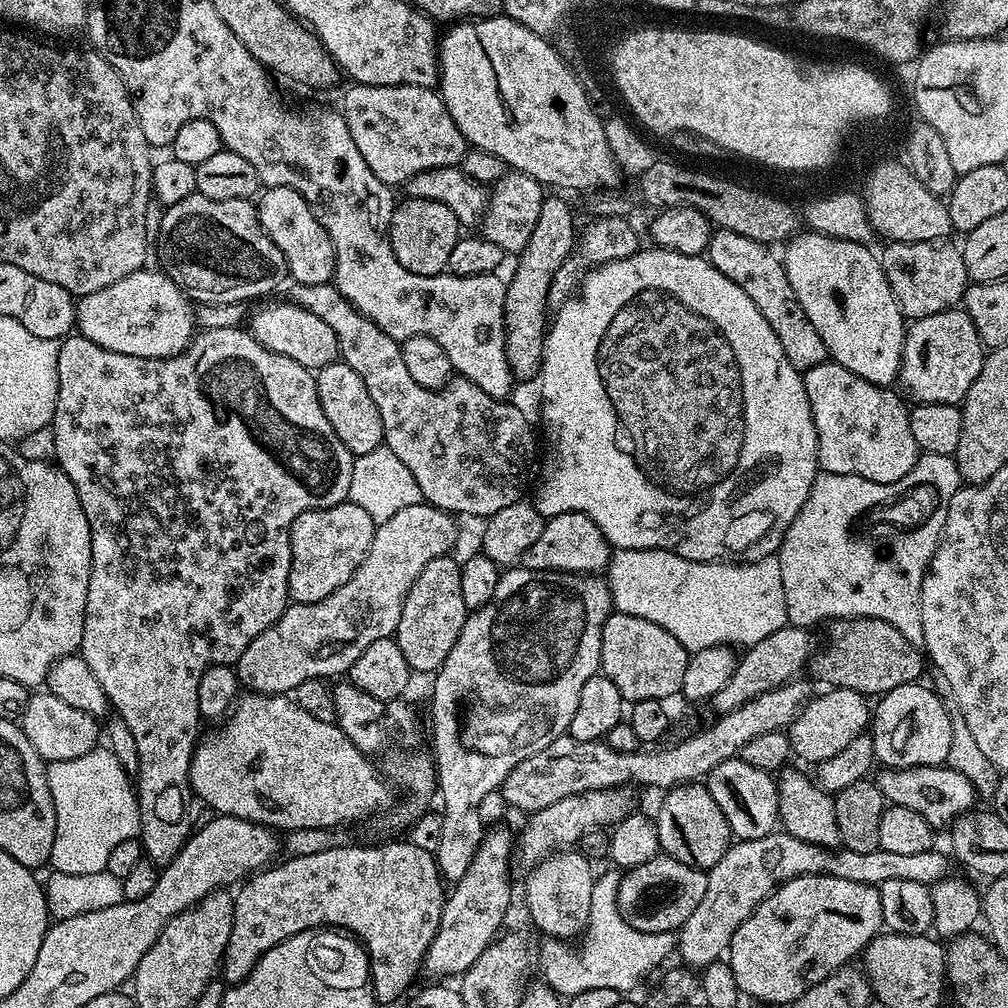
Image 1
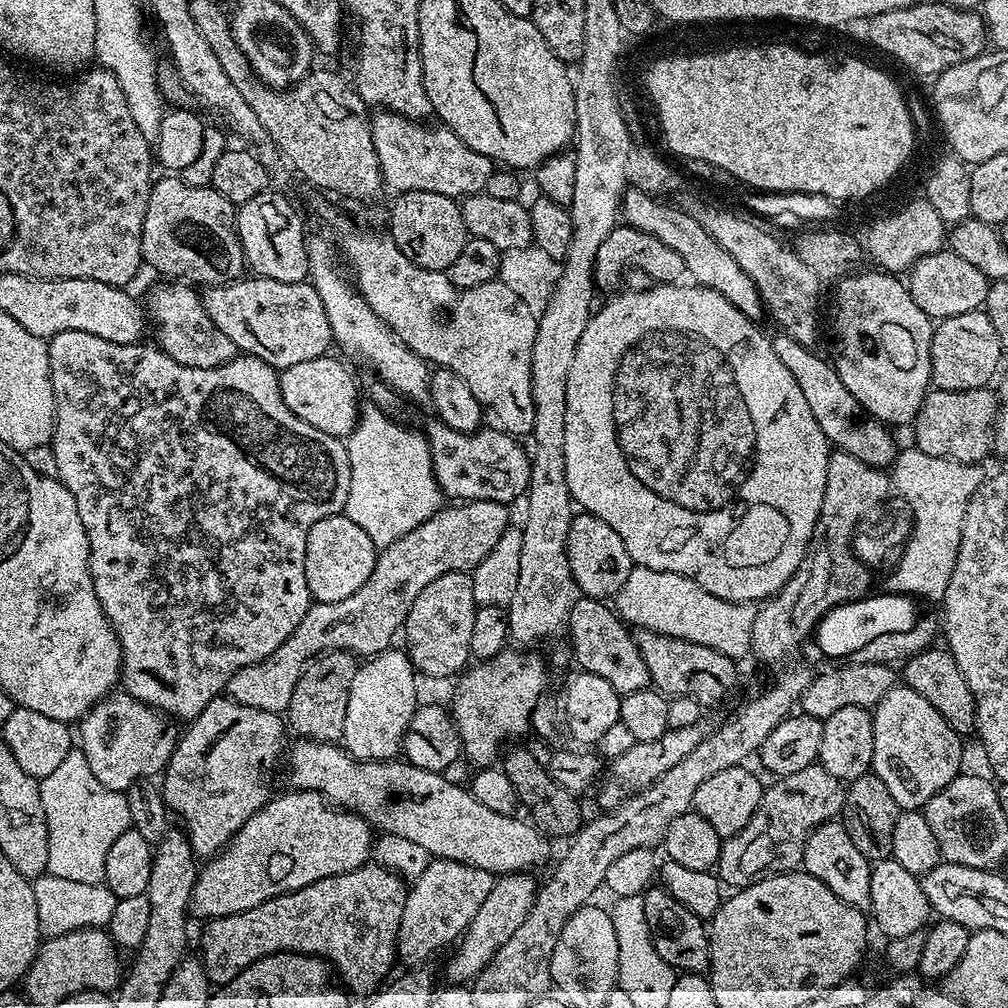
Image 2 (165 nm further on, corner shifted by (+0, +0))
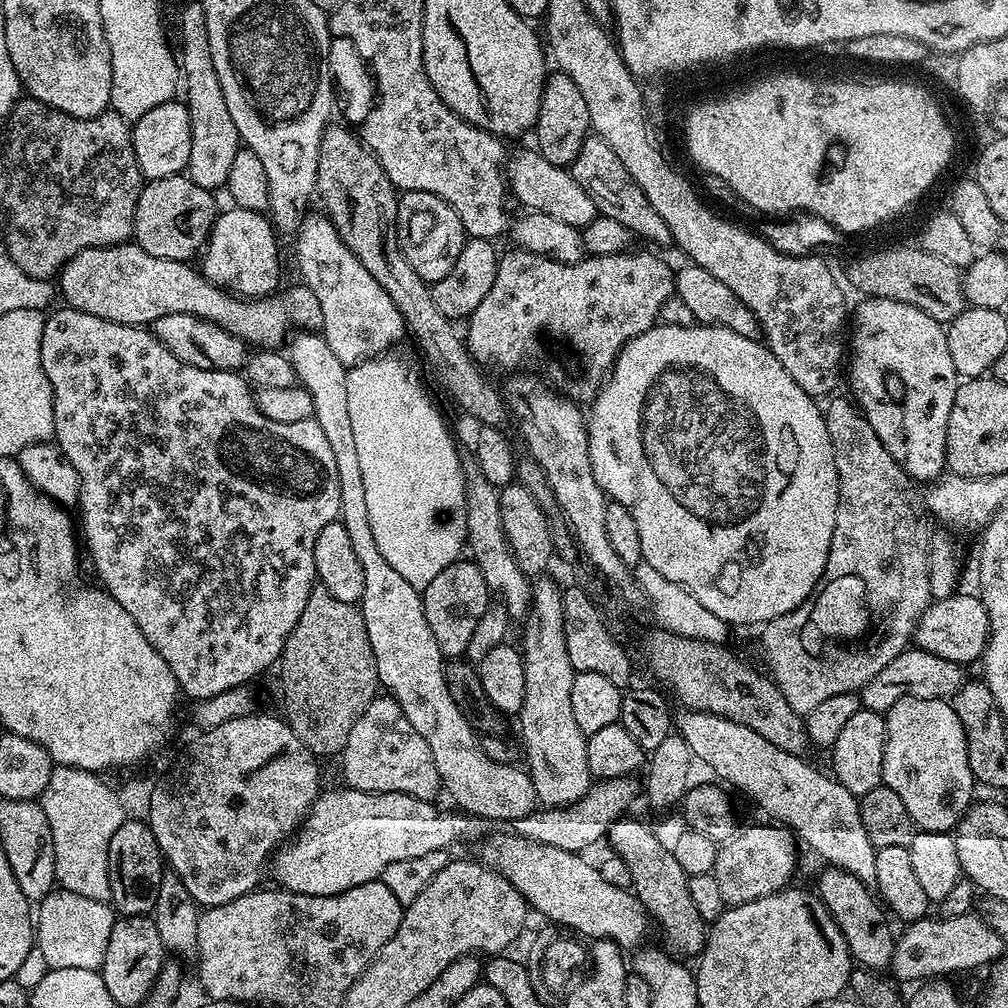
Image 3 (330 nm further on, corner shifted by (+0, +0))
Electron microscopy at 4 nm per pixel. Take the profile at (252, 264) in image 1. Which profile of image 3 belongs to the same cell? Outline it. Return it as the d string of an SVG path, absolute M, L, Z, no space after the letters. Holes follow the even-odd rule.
M187 175L171 176L147 181L141 187L138 206L136 207L135 243L140 245L146 254L154 254L154 258L170 258L171 260L191 261L192 255L199 253L208 243L208 235L212 232L212 224L218 215L218 207L212 201L213 193L207 188L198 186L189 180Z

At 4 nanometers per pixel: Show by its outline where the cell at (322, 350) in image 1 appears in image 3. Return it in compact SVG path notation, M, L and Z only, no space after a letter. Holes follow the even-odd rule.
M135 242L115 244L105 248L87 248L74 254L74 258L70 258L70 262L66 262L60 269L58 292L59 295L60 292L64 295L63 303L67 307L119 324L150 326L158 318L166 318L166 314L194 314L198 318L222 326L222 330L234 334L239 340L243 340L245 345L255 346L260 350L279 349L289 339L293 329L306 332L322 329L322 306L318 306L318 298L314 298L314 290L310 290L303 282L297 283L297 288L290 289L285 296L273 294L259 298L245 298L226 292L217 284L212 284L204 277L203 271L196 269L195 272L192 266L191 263L182 260L154 258L154 254L146 254L146 250L142 250Z

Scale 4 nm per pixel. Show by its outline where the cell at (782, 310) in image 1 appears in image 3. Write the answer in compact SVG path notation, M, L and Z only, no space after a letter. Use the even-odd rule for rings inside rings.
M589 134L584 139L582 148L578 150L578 156L570 165L570 171L572 177L578 182L578 186L582 186L586 194L590 194L599 215L614 218L614 222L622 222L622 226L626 226L626 230L630 230L633 237L640 239L641 236L642 239L649 240L652 244L671 245L673 243L666 222L662 222L662 214L658 214L658 210L650 206L638 182L630 178L626 166L618 162L618 154L614 154L614 150L610 150L610 146L602 142L600 135Z

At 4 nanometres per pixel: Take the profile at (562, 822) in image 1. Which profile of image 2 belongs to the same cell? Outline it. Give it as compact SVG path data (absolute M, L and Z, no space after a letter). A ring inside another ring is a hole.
M509 872L500 874L493 879L490 894L486 894L486 902L478 906L478 914L470 922L458 943L455 945L452 957L444 968L444 976L449 985L468 986L475 981L476 975L488 965L490 958L498 954L507 940L514 935L514 930L526 922L526 914L530 914L530 906L534 906L538 891L538 880L528 872Z

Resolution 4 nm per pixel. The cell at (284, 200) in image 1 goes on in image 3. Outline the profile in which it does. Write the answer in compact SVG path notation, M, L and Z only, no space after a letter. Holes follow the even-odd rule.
M228 206L212 224L208 243L202 249L204 277L226 292L245 298L271 296L280 284L278 233L264 212Z

